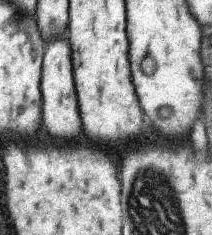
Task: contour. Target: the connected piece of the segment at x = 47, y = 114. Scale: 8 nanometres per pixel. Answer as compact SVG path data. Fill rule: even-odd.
M52 38L50 44L45 45L42 66L42 116L46 130L56 138L72 140L80 134L80 116L78 116L78 98L74 86L74 72L72 72L72 48L68 38Z

